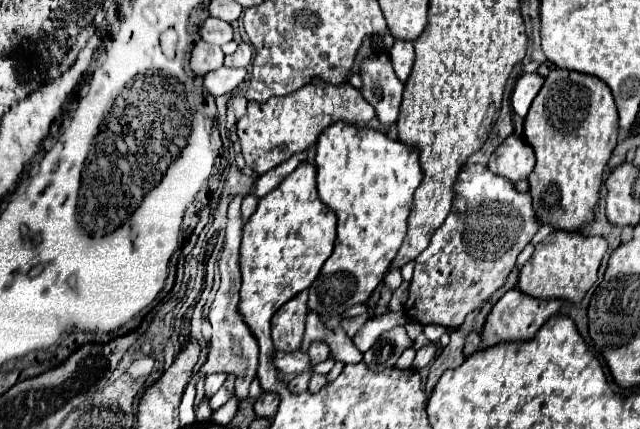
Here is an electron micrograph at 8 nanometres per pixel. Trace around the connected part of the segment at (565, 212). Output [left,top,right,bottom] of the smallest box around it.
[523,69,617,231]

